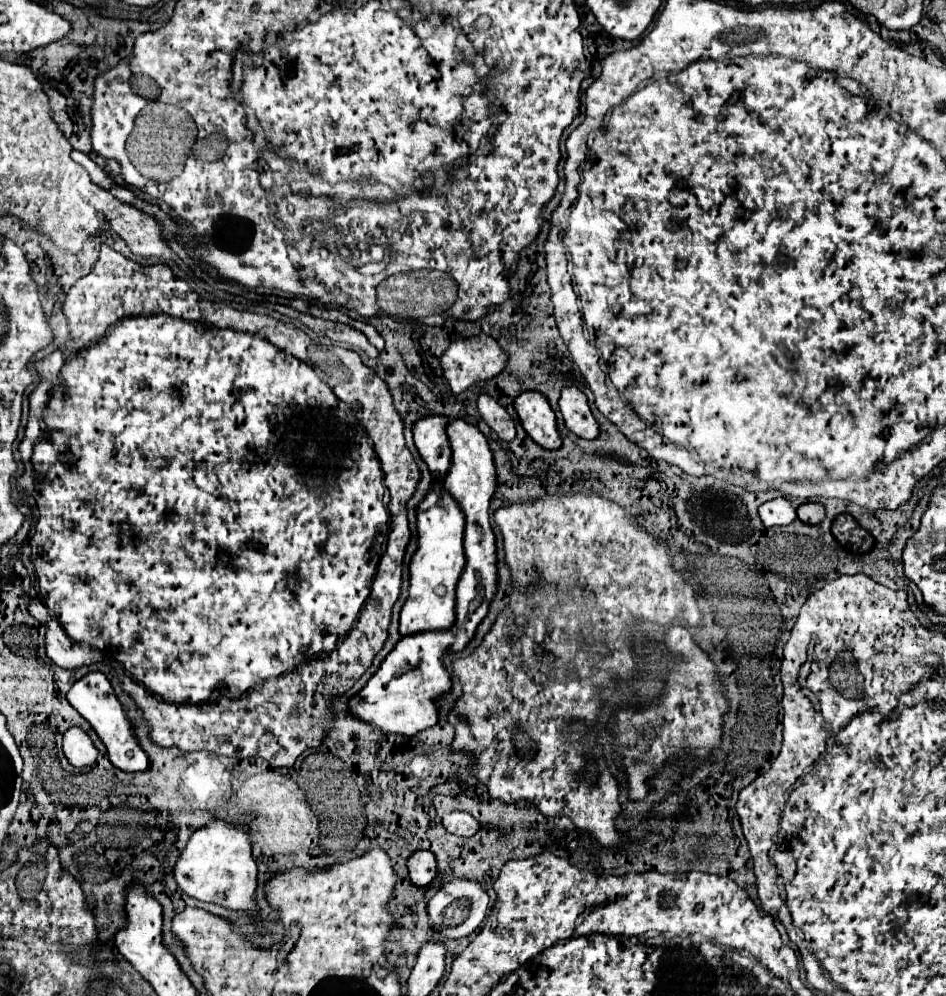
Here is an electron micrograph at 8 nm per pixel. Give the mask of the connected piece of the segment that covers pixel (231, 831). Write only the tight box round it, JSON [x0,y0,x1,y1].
[175,820,259,916]

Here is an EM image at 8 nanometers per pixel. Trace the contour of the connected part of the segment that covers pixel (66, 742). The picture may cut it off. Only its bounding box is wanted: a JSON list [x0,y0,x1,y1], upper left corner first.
[63,728,97,766]

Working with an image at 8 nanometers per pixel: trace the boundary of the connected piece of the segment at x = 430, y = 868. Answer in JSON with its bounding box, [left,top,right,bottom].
[407,850,437,886]

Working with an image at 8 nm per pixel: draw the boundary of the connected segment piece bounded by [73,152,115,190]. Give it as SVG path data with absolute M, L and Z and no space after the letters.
M73 152L73 158L89 172L89 176L91 176L91 180L97 184L97 186L101 186L101 188L105 188L105 190L109 190L109 188L113 188L115 186L115 182L87 156L87 154L81 154L81 152Z

